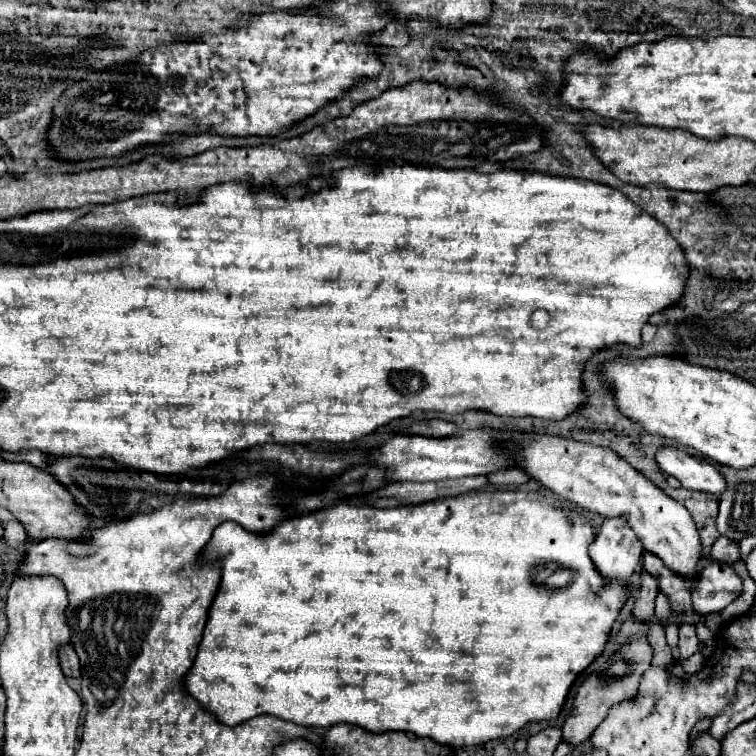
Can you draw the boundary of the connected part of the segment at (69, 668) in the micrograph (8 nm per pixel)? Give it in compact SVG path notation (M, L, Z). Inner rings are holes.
M62 645L58 655L60 655L60 665L62 665L64 675L80 677L80 663L78 663L78 655L72 649L72 645Z

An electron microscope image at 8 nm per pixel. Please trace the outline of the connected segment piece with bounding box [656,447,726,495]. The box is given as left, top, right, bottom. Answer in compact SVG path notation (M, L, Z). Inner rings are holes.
M660 447L656 451L656 463L660 465L662 473L676 477L686 489L714 495L720 495L726 489L724 477L710 461L698 459L684 449Z

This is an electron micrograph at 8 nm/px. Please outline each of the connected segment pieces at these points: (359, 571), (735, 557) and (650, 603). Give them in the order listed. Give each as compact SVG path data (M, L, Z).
M508 489L470 491L456 497L390 509L340 503L316 513L292 517L290 521L286 519L266 535L254 535L234 521L222 523L204 551L208 559L216 557L222 563L222 581L208 613L198 657L186 675L186 687L194 699L230 727L258 715L274 715L304 727L350 723L372 733L404 731L416 737L430 737L454 749L508 737L528 721L558 717L576 677L602 655L612 625L630 597L628 583L604 581L604 577L596 573L596 565L592 565L588 557L588 545L594 537L592 521L562 507L556 499Z
M720 537L712 547L712 559L720 563L736 563L742 559L738 541L728 541L728 537Z
M642 573L642 587L638 591L636 605L634 605L634 617L636 619L644 619L644 609L654 609L656 595L658 595L656 579L650 577L648 573Z

